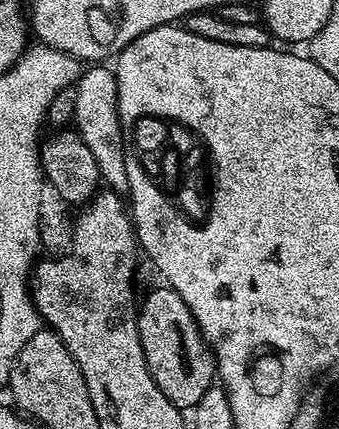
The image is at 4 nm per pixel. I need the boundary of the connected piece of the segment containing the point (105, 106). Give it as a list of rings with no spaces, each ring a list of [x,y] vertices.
[[[105,64],[86,67],[76,85],[76,116],[74,125],[77,133],[91,151],[95,164],[99,167],[102,183],[119,195],[129,191],[127,184],[125,131],[118,115],[118,82],[116,73]]]

